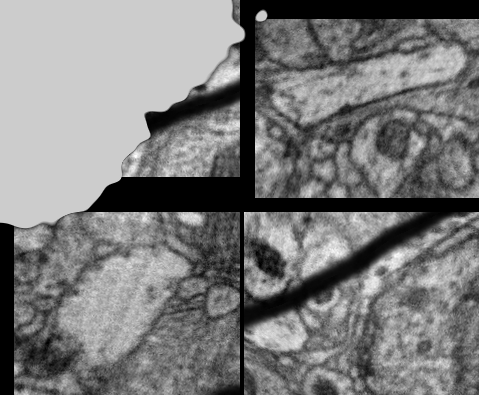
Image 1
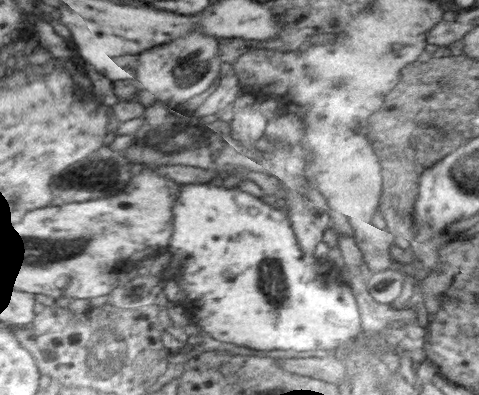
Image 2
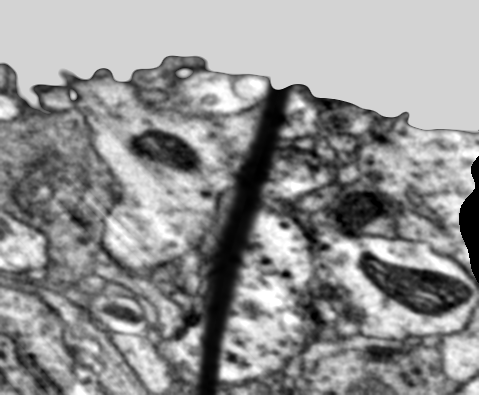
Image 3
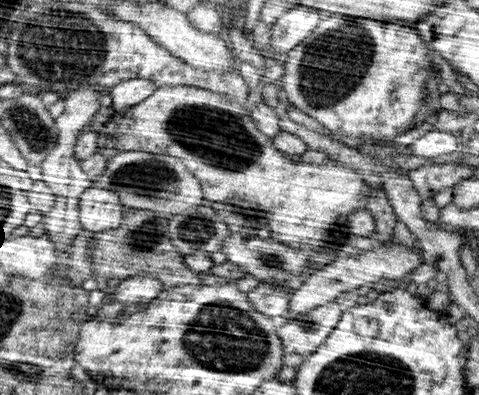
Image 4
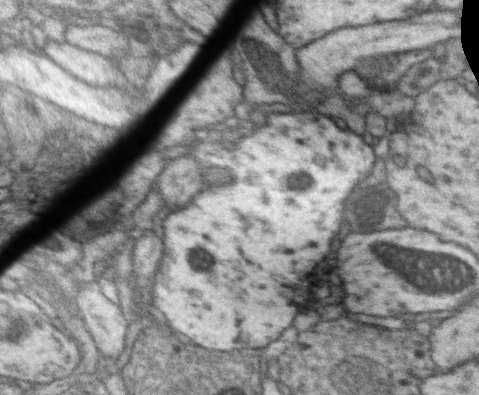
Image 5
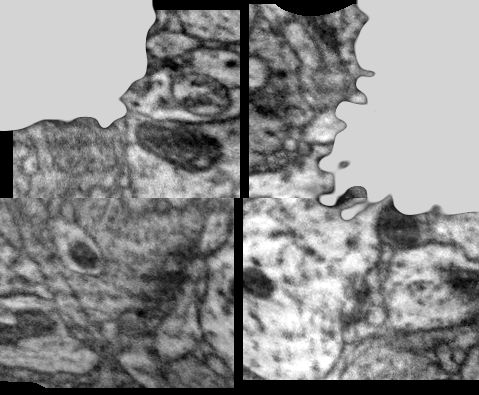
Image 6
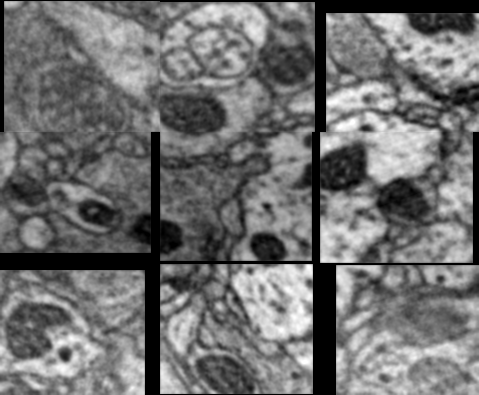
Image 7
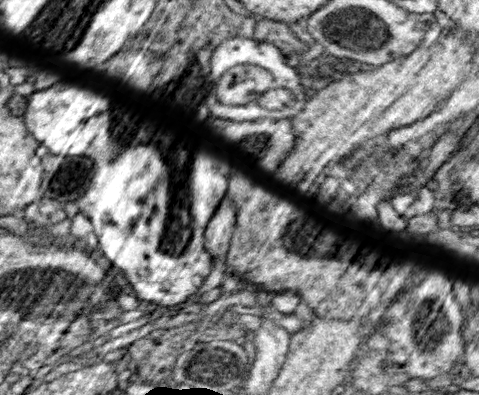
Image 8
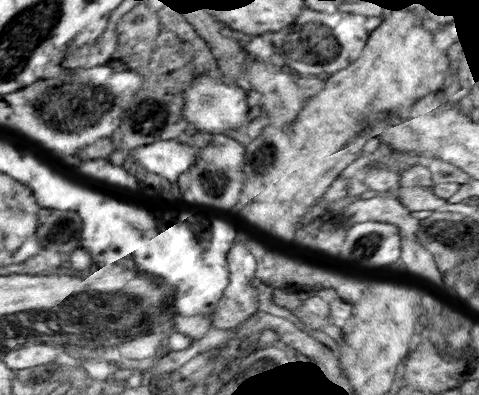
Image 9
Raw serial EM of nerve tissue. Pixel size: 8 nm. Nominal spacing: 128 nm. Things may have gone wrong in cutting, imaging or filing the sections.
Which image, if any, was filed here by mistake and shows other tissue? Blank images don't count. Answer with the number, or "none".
4

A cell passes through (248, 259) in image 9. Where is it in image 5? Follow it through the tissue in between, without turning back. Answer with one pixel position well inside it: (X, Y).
(180, 180)

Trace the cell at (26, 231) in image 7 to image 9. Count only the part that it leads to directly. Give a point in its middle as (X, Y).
(382, 208)

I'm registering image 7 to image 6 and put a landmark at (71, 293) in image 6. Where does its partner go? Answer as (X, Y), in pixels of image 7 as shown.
(91, 280)

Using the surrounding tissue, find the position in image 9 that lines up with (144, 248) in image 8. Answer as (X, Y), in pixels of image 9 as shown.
(171, 263)

